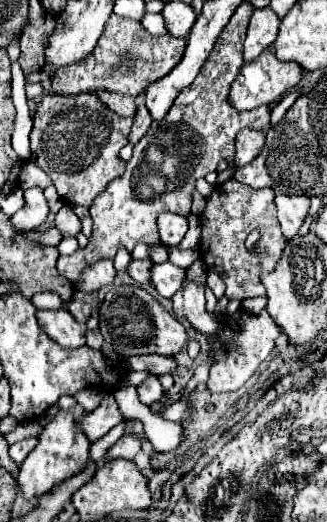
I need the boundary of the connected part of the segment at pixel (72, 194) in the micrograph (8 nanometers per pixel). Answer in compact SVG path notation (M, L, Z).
M46 94L38 104L38 112L34 114L30 160L50 176L60 198L68 206L90 208L94 198L112 180L122 176L126 162L118 156L118 152L128 144L130 128L132 118L114 114L96 94Z

